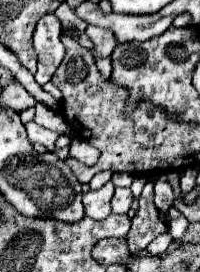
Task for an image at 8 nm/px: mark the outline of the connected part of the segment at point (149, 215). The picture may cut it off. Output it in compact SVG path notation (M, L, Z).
M149 180L139 196L139 208L127 234L129 250L133 254L139 254L151 240L155 240L163 232L167 232L167 224L161 220L161 212L153 204L153 182Z

